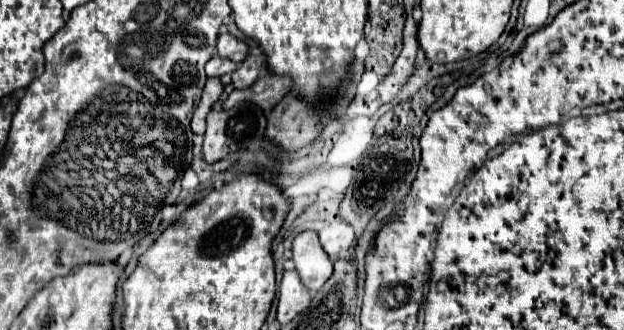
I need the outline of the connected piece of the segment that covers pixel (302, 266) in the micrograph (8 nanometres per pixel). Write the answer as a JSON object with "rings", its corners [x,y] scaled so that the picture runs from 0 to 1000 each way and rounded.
{"rings":[[[482,703],[470,727],[470,794],[486,848],[486,861],[508,885],[530,836],[530,788],[518,758],[508,703]]]}

